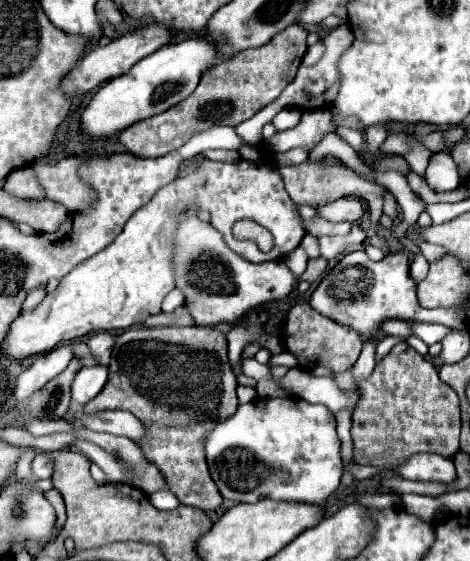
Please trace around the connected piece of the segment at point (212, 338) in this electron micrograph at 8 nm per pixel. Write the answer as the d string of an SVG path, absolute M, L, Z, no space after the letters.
M132 327L116 337L116 385L106 385L82 409L82 413L126 409L148 423L148 437L140 443L144 455L160 467L168 489L182 505L202 511L222 503L204 457L204 437L238 409L236 377L226 349L226 335L210 327Z

